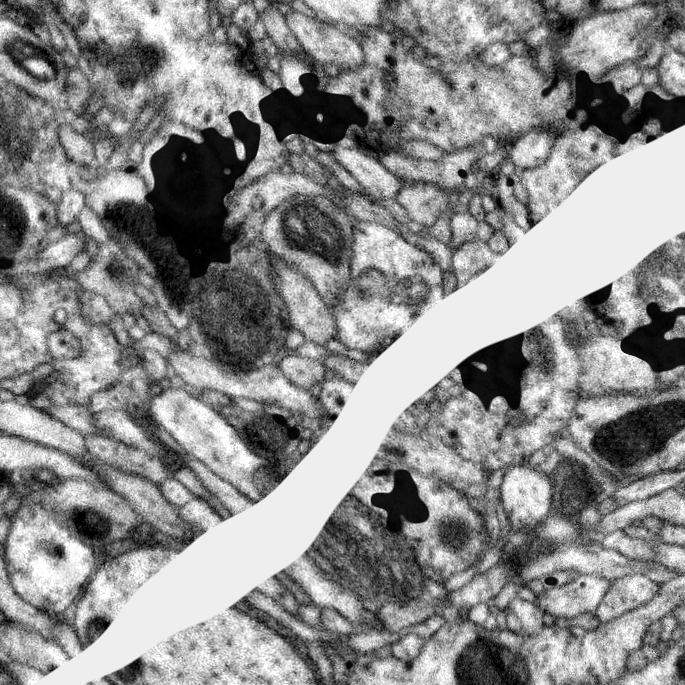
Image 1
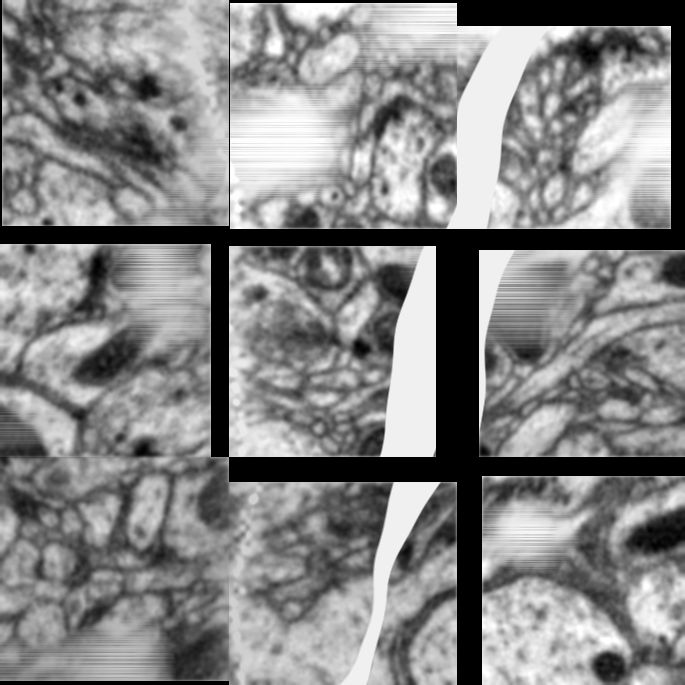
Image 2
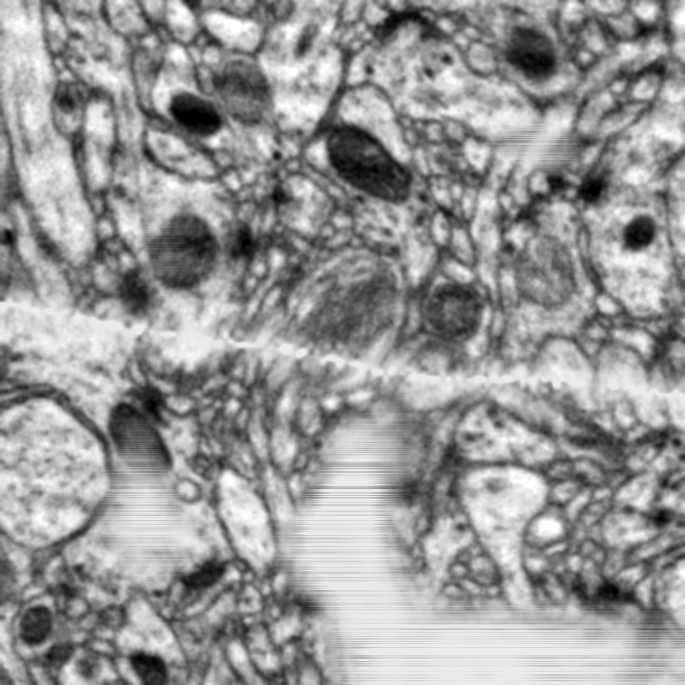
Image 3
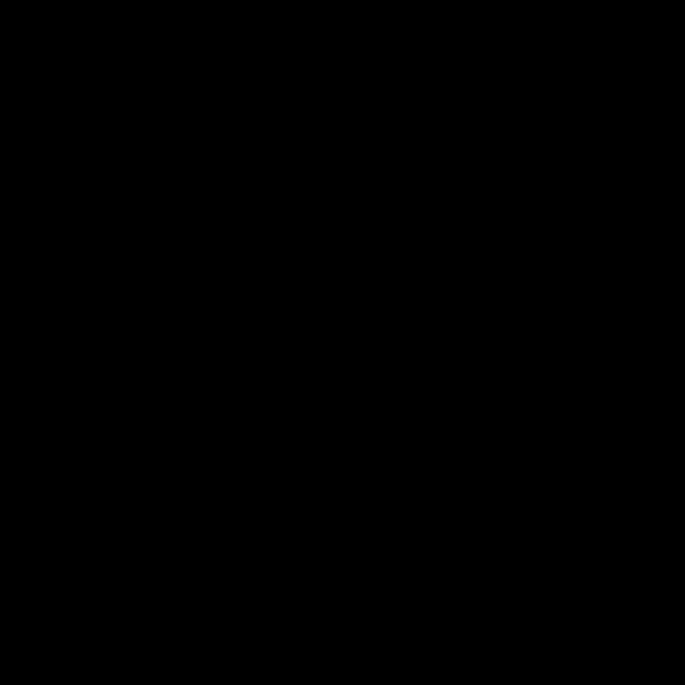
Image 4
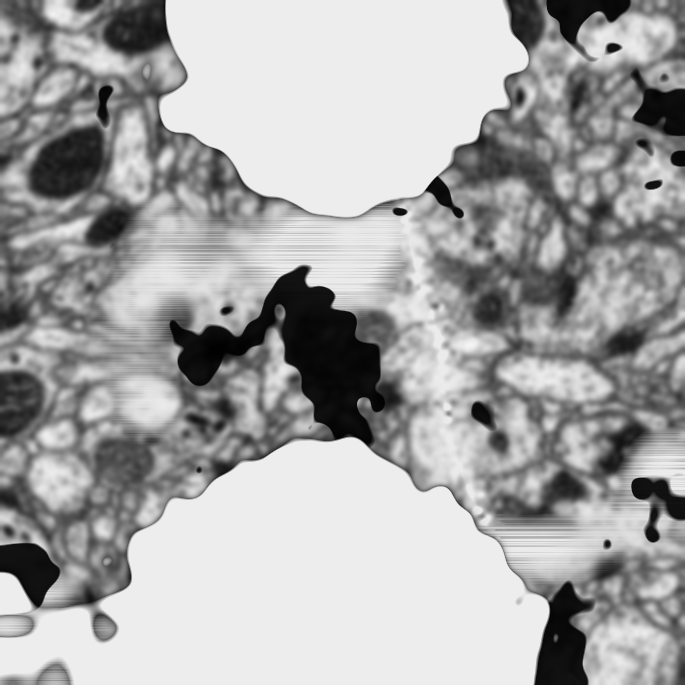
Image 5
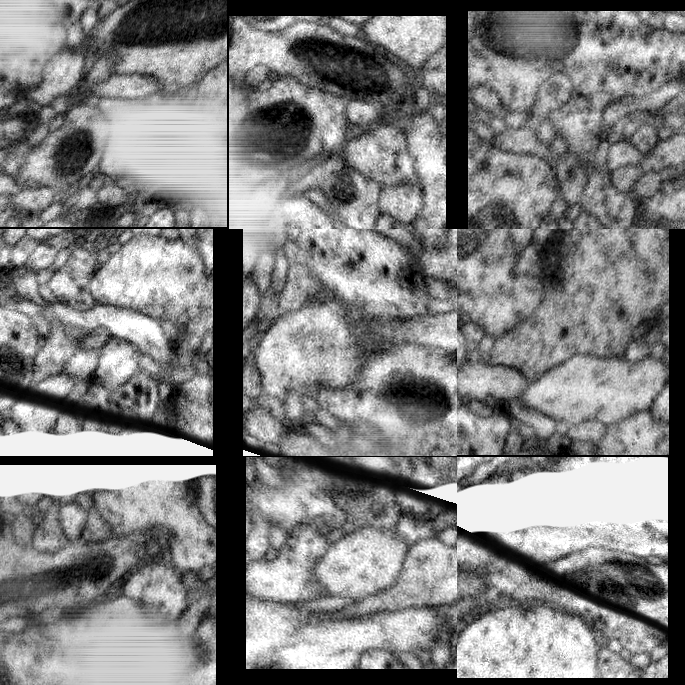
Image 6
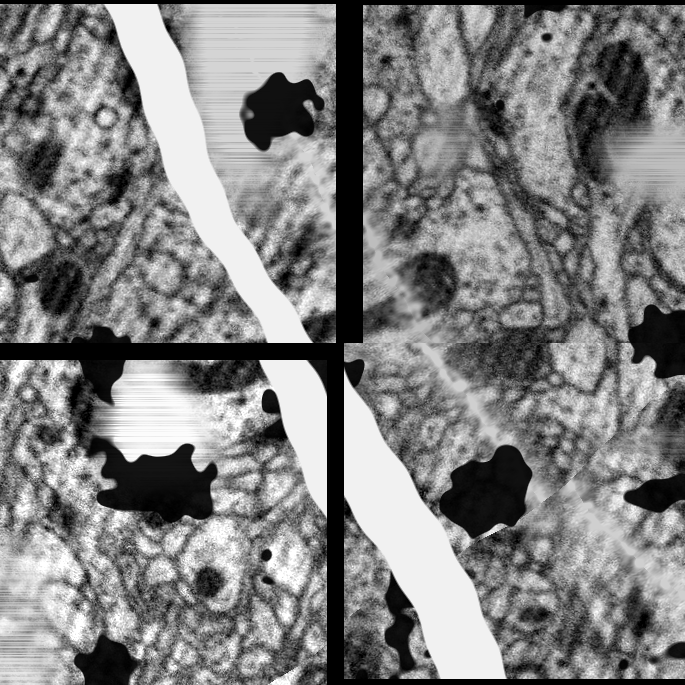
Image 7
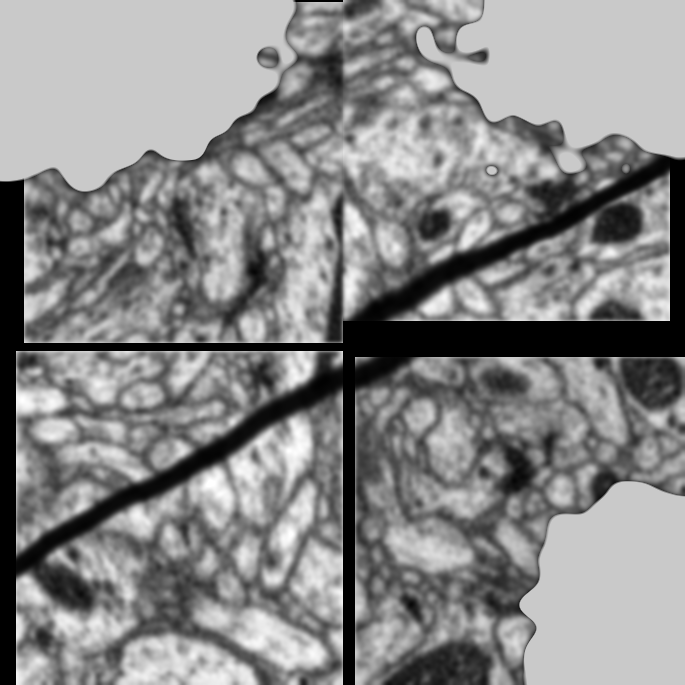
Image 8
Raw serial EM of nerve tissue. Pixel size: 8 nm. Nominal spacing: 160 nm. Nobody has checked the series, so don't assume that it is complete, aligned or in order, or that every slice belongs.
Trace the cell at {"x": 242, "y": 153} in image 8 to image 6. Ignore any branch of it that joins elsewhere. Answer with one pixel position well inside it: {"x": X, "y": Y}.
{"x": 400, "y": 203}

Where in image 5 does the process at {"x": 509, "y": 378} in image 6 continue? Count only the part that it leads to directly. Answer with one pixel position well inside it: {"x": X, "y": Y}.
{"x": 473, "y": 342}

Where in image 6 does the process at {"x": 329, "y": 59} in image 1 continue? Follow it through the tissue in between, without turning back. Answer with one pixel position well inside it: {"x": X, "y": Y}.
{"x": 413, "y": 31}

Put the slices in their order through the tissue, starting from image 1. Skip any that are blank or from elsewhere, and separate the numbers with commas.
1, 2, 3, 5, 6, 7, 8

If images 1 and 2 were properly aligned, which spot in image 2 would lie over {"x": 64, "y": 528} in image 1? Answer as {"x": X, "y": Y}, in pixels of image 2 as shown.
{"x": 641, "y": 560}

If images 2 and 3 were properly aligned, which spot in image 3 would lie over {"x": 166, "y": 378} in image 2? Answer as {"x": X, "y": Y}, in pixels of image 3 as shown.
{"x": 343, "y": 199}

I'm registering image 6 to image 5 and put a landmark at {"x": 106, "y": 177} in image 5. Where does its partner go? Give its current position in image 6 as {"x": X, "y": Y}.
{"x": 98, "y": 167}

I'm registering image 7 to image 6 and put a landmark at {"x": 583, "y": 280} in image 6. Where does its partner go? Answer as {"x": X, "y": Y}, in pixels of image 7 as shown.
{"x": 326, "y": 83}

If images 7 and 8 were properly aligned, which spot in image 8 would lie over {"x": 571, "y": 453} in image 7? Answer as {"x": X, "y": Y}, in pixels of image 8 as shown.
{"x": 442, "y": 592}

